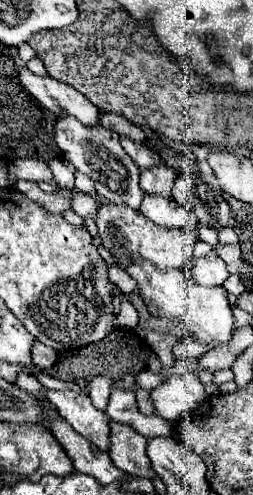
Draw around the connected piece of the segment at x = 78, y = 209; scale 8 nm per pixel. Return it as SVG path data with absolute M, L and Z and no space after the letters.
M74 193L72 195L72 207L74 207L74 213L84 217L84 215L96 215L98 203L90 195L78 195L78 193Z

